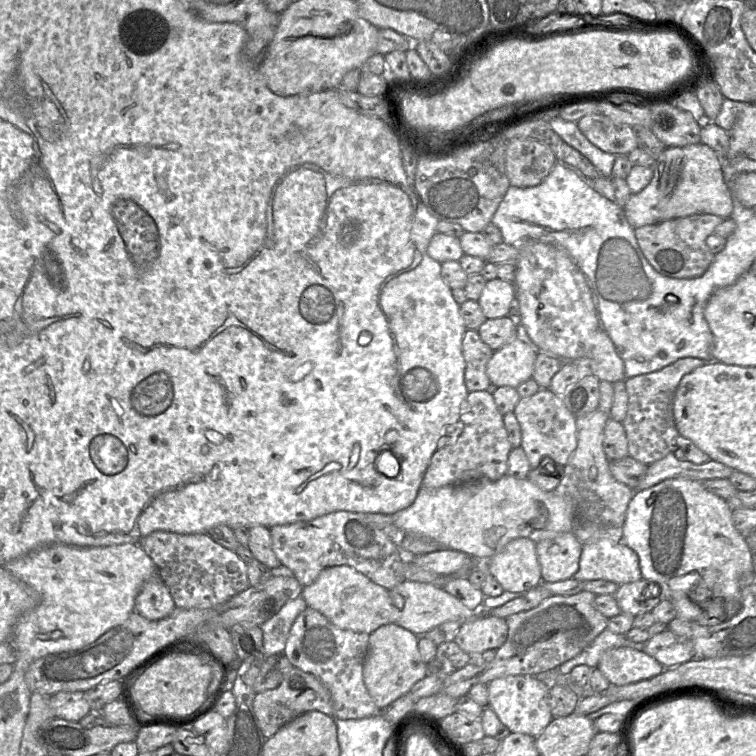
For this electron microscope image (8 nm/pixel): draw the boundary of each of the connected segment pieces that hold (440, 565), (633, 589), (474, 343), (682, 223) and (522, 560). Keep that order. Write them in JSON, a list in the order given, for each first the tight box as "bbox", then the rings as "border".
[{"bbox":[408,549,476,574],"border":[[[440,549],[408,557],[417,566],[440,574],[455,573],[470,562],[476,562],[468,554],[453,549]]]},{"bbox":[614,578,661,616],"border":[[[642,578],[620,585],[614,594],[622,613],[636,616],[651,612],[661,601],[659,584]]]},{"bbox":[462,329,494,391],"border":[[[466,329],[462,353],[466,362],[464,377],[468,391],[490,390],[492,385],[486,374],[486,366],[494,351],[482,341],[477,330]]]},{"bbox":[634,214,724,278],"border":[[[694,214],[665,220],[634,229],[638,245],[652,267],[670,278],[698,278],[710,267],[715,254],[706,245],[706,239],[724,219],[712,214]]]},{"bbox":[486,538,542,593],"border":[[[515,538],[486,562],[487,572],[501,584],[504,591],[525,593],[542,582],[541,565],[535,546],[536,543],[529,538]]]}]

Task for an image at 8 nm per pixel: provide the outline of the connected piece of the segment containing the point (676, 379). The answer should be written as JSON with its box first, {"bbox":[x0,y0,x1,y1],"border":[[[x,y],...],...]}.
{"bbox":[624,357,706,465],"border":[[[685,357],[659,371],[641,374],[625,380],[628,409],[624,419],[630,457],[650,465],[675,449],[679,432],[674,419],[674,398],[682,377],[706,363],[703,359]]]}

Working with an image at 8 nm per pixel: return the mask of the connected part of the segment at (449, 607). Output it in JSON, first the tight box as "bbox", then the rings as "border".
{"bbox":[390,580,473,636],"border":[[[405,580],[396,585],[390,592],[391,591],[398,592],[404,600],[404,606],[400,610],[400,617],[396,624],[411,631],[417,636],[425,635],[444,622],[464,620],[473,615],[473,612],[459,599],[446,592],[444,588],[431,583]]]}

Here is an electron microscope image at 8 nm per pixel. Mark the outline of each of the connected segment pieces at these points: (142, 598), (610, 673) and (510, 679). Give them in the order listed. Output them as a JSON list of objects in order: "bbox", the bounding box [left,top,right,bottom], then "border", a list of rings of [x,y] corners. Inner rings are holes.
[{"bbox":[135,574,176,620],"border":[[[159,574],[143,584],[135,600],[135,611],[150,620],[166,618],[176,608],[174,600]]]},{"bbox":[597,647,665,686],"border":[[[619,647],[606,650],[597,668],[611,685],[622,686],[654,677],[665,669],[646,652],[634,648]]]},{"bbox":[488,675,553,737],"border":[[[510,675],[488,684],[489,707],[512,733],[538,737],[553,719],[550,687],[534,675]]]}]

